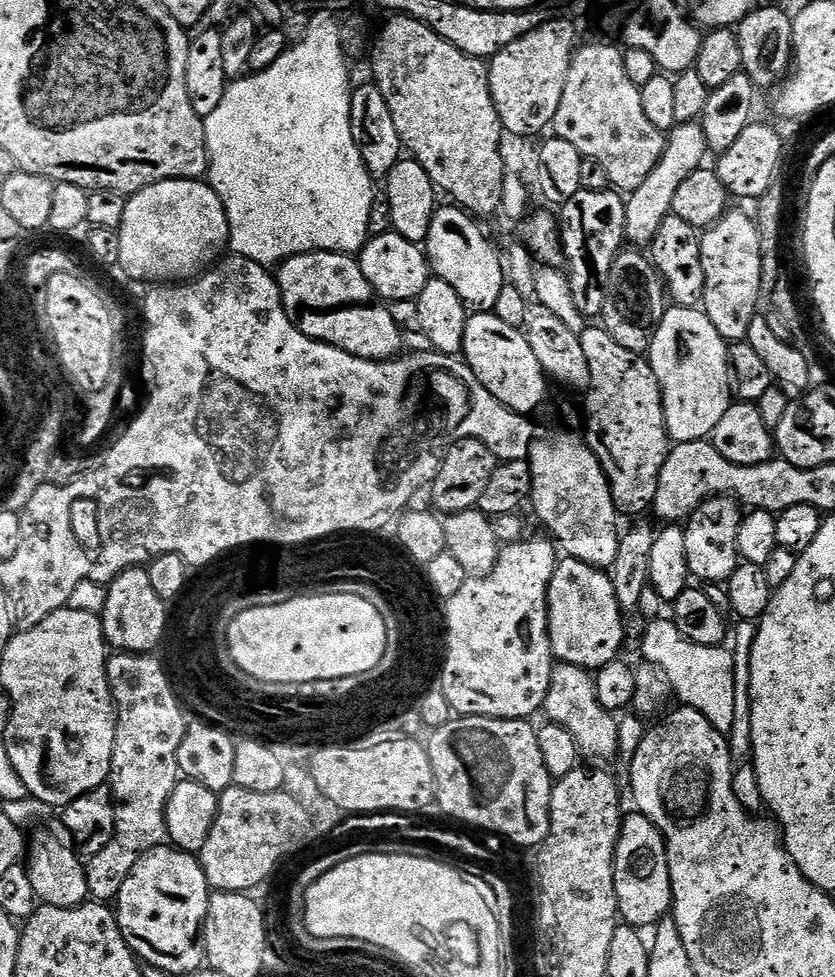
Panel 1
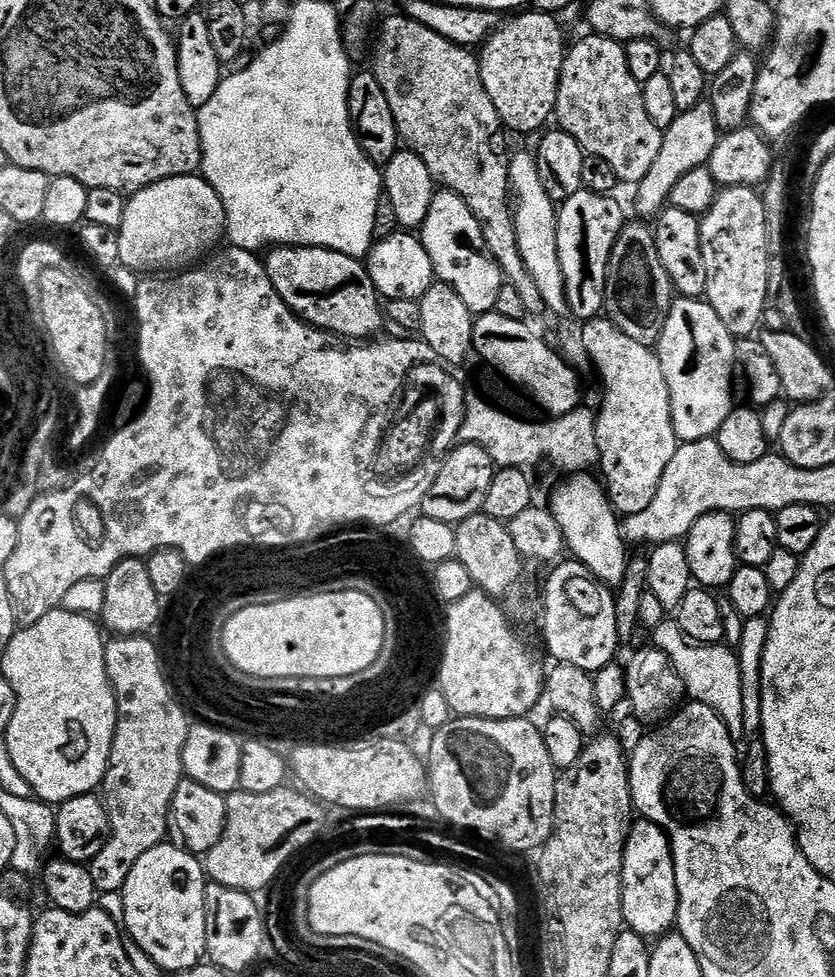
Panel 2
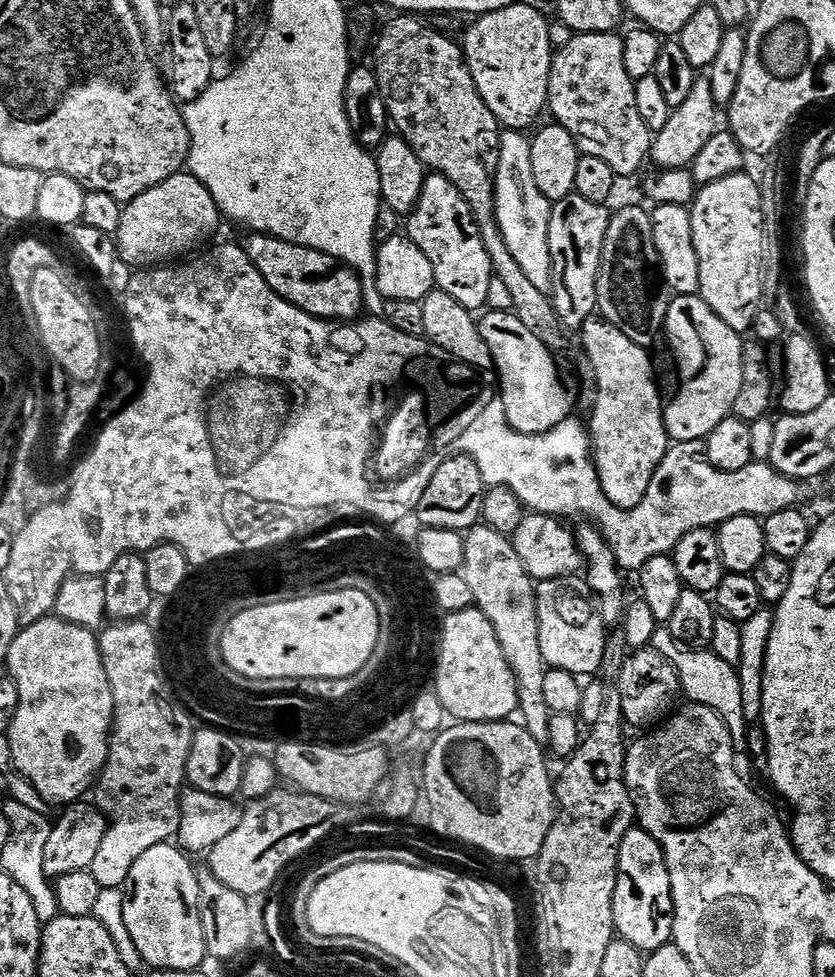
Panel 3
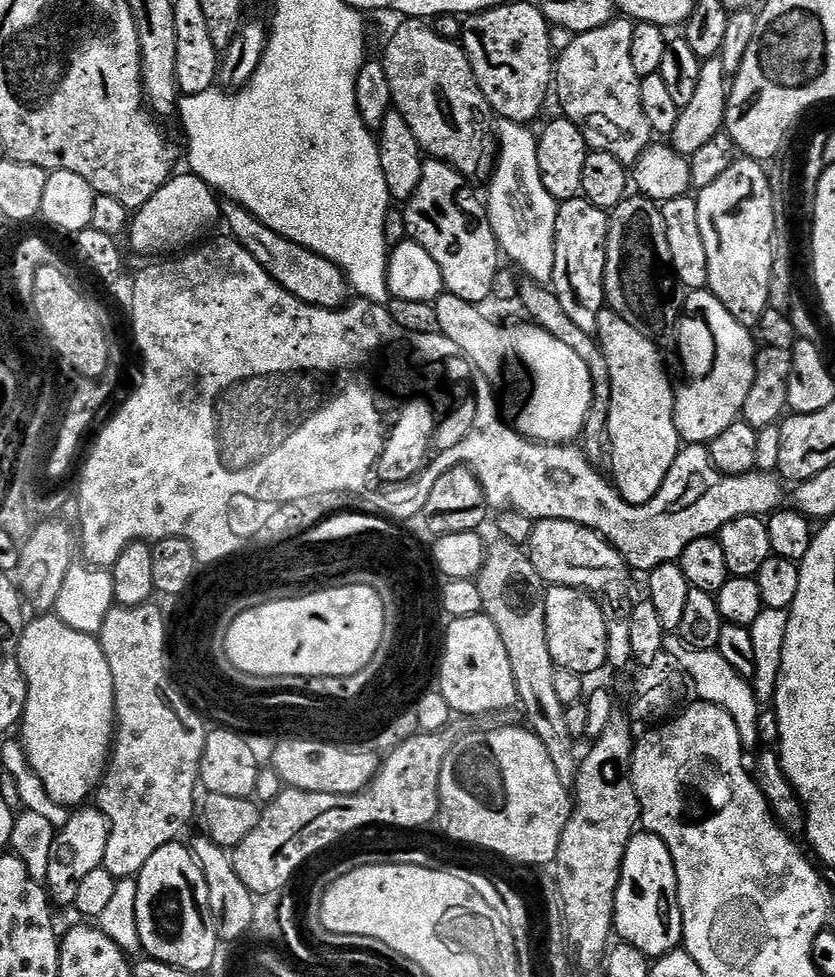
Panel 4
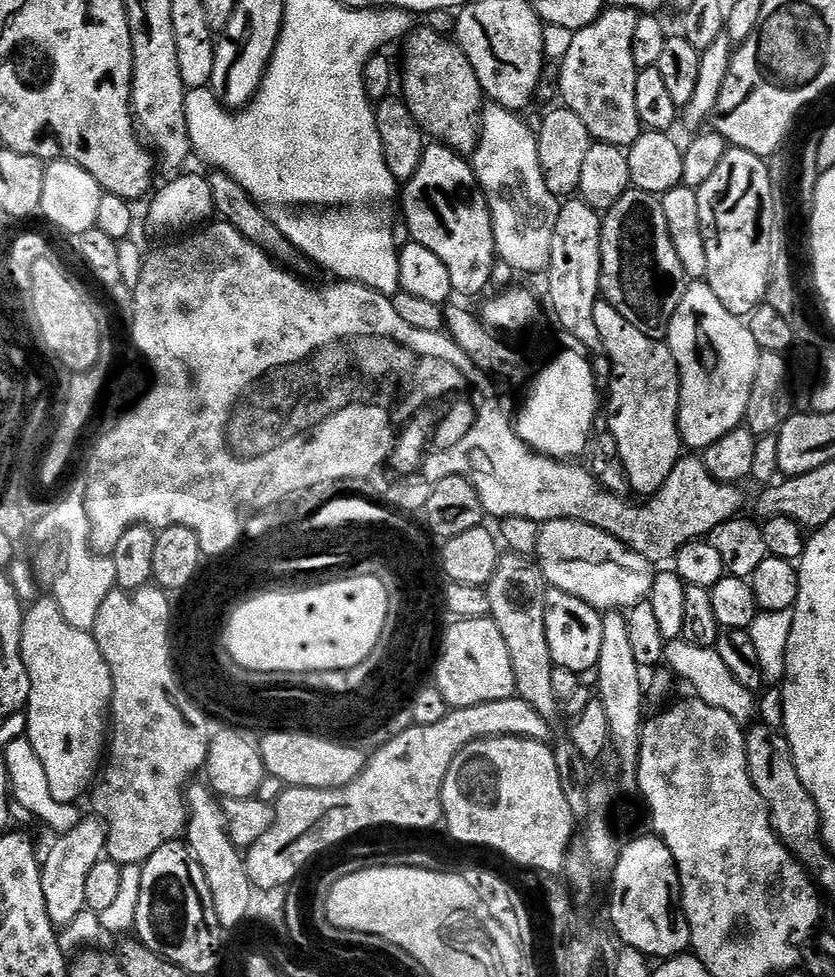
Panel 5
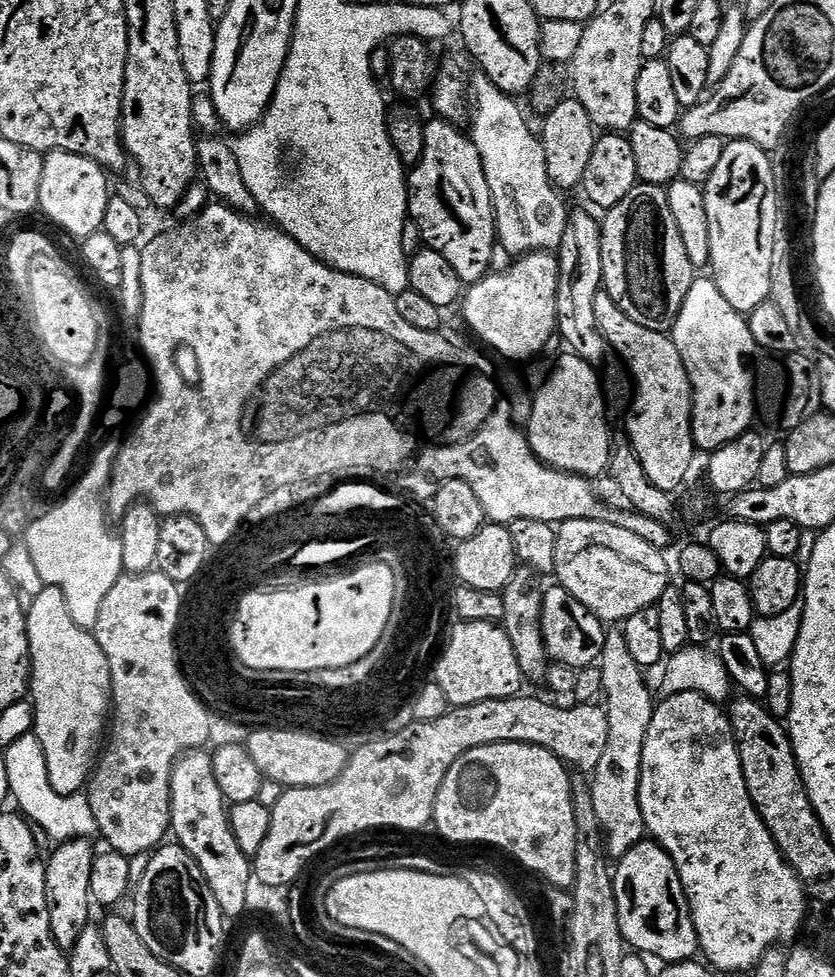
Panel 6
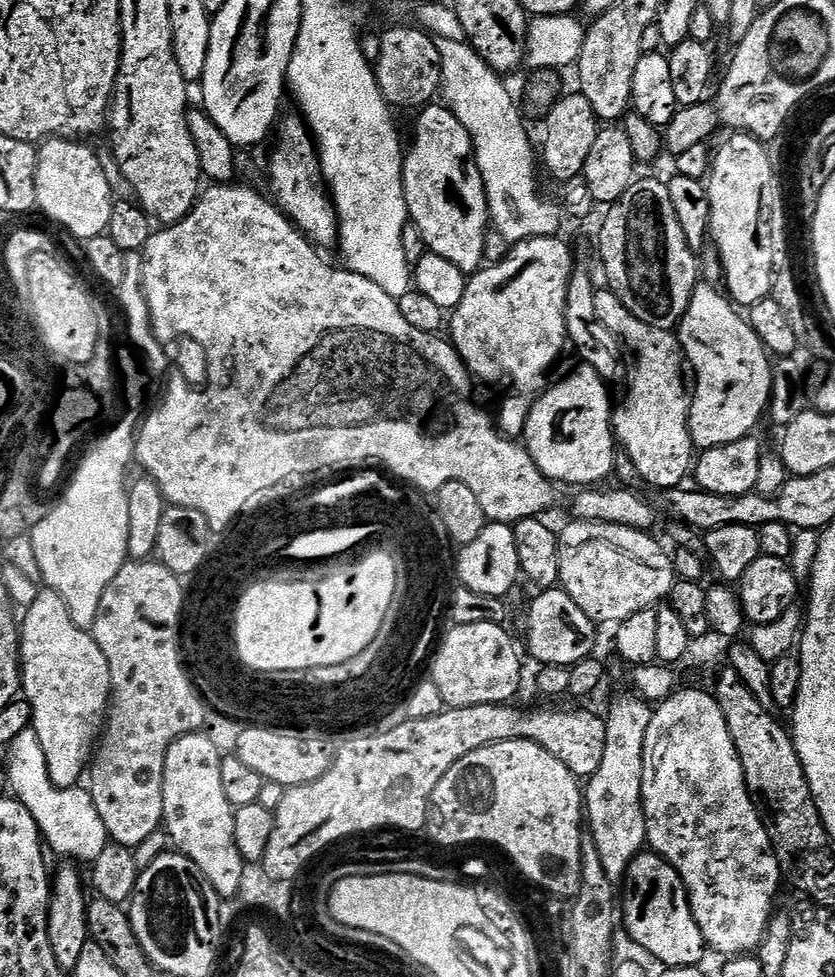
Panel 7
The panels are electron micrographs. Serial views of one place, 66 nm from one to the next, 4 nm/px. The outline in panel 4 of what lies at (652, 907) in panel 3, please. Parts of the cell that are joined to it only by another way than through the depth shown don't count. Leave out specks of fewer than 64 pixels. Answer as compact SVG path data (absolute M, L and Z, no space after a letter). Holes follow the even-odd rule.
M647 830L637 831L626 846L620 885L616 891L614 932L623 943L634 946L649 958L677 951L684 943L684 919L678 898L674 858L666 842Z

